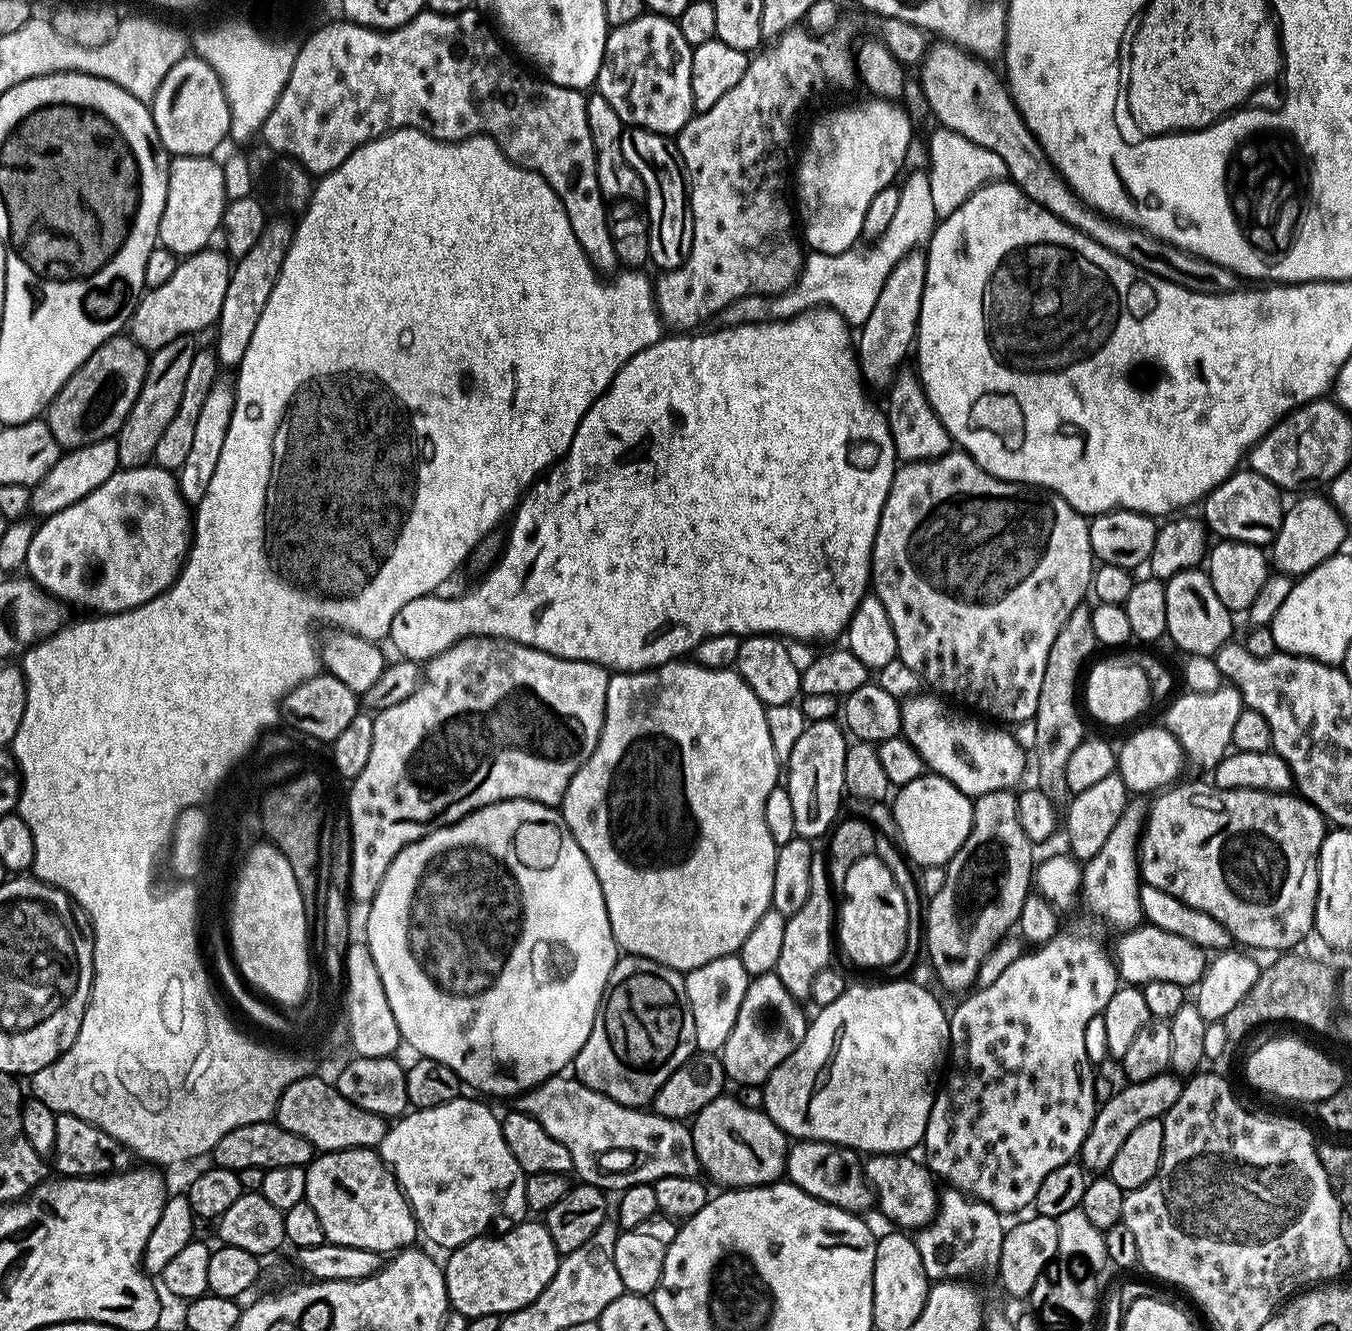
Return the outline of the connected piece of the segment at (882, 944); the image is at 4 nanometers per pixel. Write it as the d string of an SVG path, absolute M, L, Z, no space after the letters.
M874 854L861 858L846 874L844 901L838 904L838 948L860 968L887 970L906 952L908 919L906 898L894 882L894 874Z

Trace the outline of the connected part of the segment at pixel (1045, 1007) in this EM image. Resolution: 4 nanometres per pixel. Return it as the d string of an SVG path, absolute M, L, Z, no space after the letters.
M1061 930L1057 932L1054 938L1050 938L1050 942L1039 945L1035 950L1025 951L1023 956L1019 956L1016 961L1010 966L1006 966L1006 970L1002 970L1002 975L996 979L995 982L990 982L990 986L985 988L977 987L975 990L969 991L967 995L963 997L964 1001L957 1006L956 1009L951 1009L948 1018L948 1042L950 1045L950 1067L947 1069L948 1077L943 1077L942 1083L939 1085L936 1097L934 1098L934 1106L930 1110L930 1122L926 1122L926 1134L922 1141L922 1149L924 1148L924 1156L922 1155L923 1163L927 1164L929 1172L933 1177L939 1178L945 1185L958 1189L960 1192L964 1192L967 1196L973 1196L975 1200L981 1200L986 1202L995 1210L1001 1214L1007 1214L1007 1212L1020 1212L1023 1208L1031 1209L1036 1202L1036 1195L1038 1194L1038 1186L1042 1186L1042 1178L1046 1178L1046 1174L1051 1174L1053 1170L1058 1170L1058 1166L1066 1166L1073 1163L1079 1157L1080 1147L1082 1142L1086 1142L1086 1134L1090 1134L1090 1126L1094 1122L1096 1117L1096 1109L1098 1107L1096 1102L1096 1095L1094 1094L1094 1082L1096 1081L1097 1073L1094 1071L1094 1065L1090 1057L1086 1054L1086 1025L1089 1024L1090 1018L1099 1016L1106 1010L1106 1002L1110 1002L1110 998L1114 998L1118 987L1118 973L1116 971L1116 965L1113 957L1104 949L1104 944L1095 936L1092 932L1067 932L1067 930Z

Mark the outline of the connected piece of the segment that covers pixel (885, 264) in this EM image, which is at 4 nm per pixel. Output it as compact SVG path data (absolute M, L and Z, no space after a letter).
M809 251L804 257L804 269L800 271L800 276L789 286L785 292L779 292L777 296L743 296L734 302L730 302L730 306L726 306L720 311L718 320L721 325L731 326L734 324L764 324L767 320L793 320L798 314L808 312L812 308L832 308L844 321L850 326L859 326L866 322L866 318L870 318L871 312L874 310L874 305L878 303L878 294L882 291L882 286L886 286L886 278L890 278L890 274L894 270L896 260L848 260L852 258L842 258L838 254L822 254L821 252Z

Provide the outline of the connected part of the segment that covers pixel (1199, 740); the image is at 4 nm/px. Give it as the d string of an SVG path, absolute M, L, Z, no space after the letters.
M1222 686L1210 694L1185 691L1183 695L1177 695L1167 705L1169 708L1164 712L1163 727L1168 728L1170 734L1174 734L1174 738L1178 738L1189 765L1197 764L1200 768L1211 770L1232 748L1234 725L1238 714L1242 714L1245 708L1244 700L1240 696L1240 691L1231 686Z

